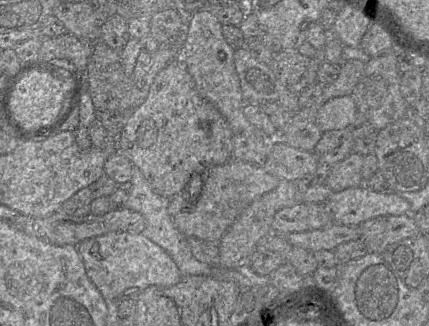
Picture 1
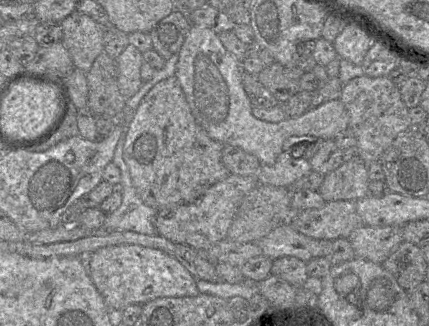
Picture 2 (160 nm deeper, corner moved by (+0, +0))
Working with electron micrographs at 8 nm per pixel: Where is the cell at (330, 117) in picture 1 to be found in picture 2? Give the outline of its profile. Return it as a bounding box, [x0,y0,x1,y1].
[175,26,349,165]

